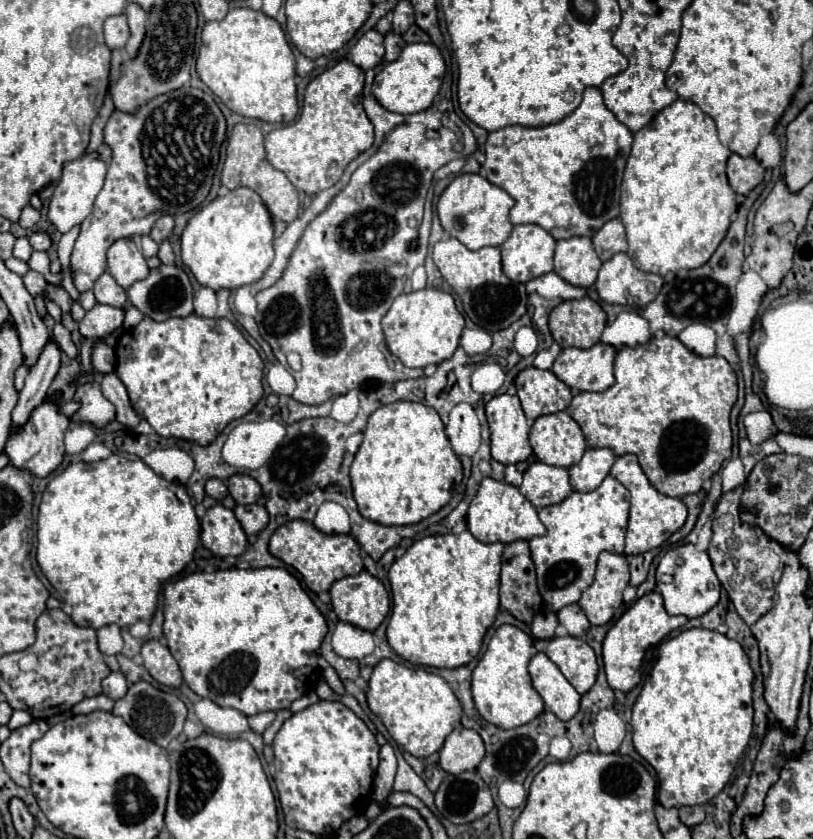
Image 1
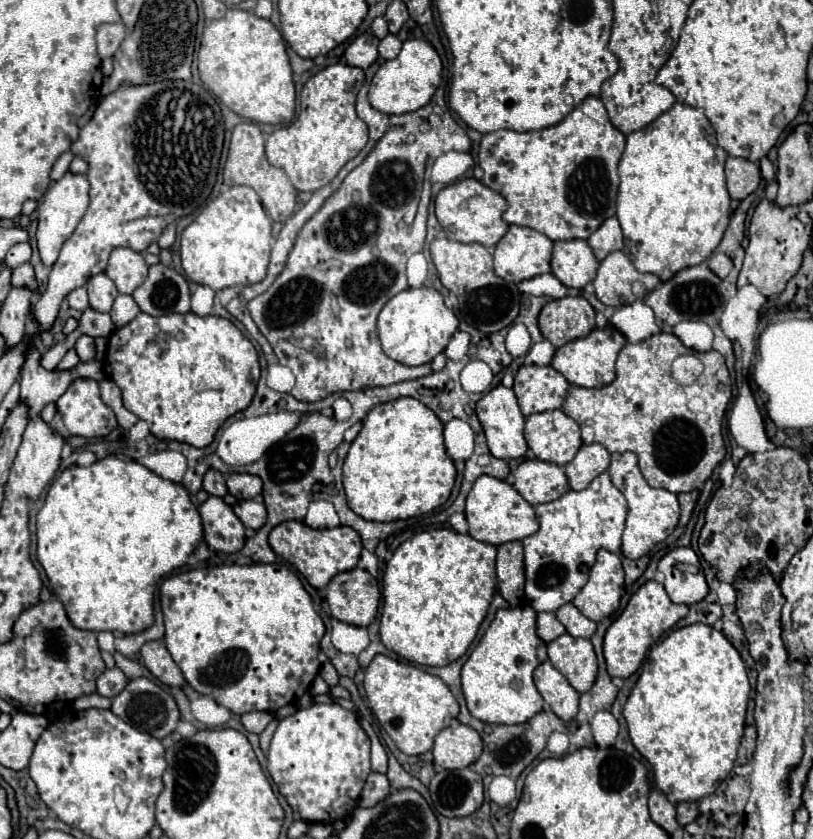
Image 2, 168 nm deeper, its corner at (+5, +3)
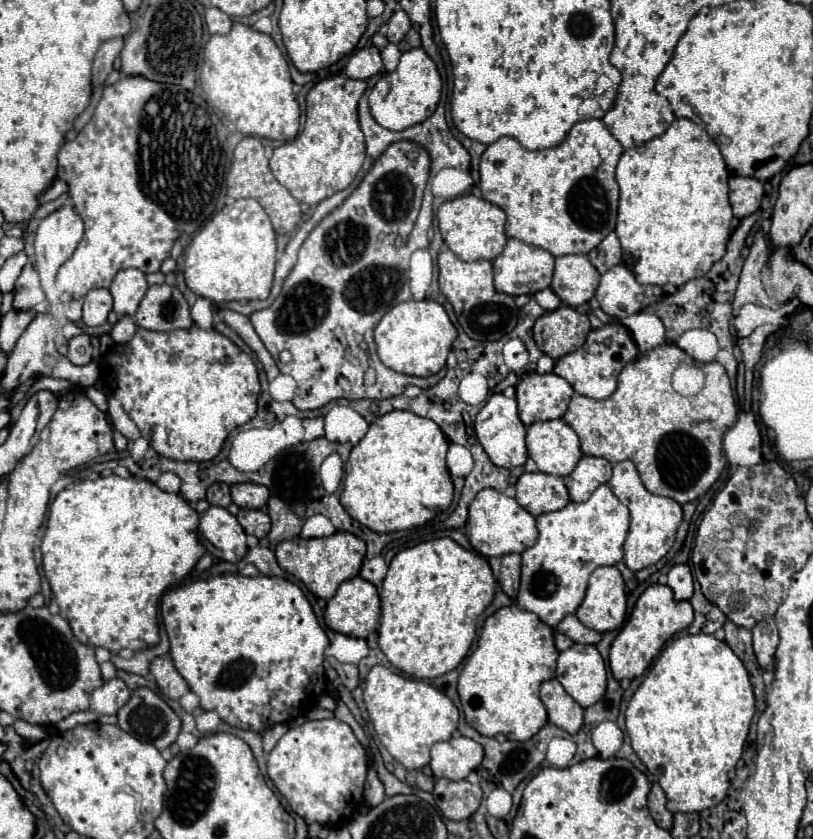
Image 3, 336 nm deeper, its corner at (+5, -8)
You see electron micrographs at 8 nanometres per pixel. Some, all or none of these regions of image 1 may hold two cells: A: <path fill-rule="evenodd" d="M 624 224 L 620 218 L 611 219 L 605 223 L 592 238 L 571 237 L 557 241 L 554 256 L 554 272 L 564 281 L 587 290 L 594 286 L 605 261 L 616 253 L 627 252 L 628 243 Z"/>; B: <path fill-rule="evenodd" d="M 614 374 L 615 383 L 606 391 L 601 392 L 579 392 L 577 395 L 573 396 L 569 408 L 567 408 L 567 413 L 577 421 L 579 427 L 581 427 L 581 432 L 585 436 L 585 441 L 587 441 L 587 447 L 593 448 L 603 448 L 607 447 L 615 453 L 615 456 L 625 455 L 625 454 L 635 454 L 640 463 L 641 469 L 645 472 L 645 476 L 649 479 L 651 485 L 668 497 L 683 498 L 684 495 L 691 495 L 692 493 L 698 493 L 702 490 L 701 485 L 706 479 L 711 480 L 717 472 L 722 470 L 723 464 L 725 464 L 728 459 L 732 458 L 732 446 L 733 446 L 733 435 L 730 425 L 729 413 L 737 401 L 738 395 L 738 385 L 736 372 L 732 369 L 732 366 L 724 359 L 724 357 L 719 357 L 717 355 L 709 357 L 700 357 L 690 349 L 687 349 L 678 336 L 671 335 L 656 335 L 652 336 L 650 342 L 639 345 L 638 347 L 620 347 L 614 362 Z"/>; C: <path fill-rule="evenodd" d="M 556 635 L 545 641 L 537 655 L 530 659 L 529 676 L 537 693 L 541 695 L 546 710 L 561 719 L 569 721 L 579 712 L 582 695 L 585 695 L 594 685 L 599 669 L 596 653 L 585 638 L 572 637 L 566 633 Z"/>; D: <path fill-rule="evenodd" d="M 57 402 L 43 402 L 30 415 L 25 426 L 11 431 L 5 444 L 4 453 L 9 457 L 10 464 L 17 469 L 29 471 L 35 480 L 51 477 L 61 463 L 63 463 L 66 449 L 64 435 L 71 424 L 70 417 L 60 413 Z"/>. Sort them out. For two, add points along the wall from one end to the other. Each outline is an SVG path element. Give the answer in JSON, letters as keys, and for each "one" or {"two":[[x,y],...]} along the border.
{"A":{"two":[[592,238],[592,245],[601,261],[601,266]]},"B":"one","C":{"two":[[542,650],[566,680],[581,695]]},"D":"one"}

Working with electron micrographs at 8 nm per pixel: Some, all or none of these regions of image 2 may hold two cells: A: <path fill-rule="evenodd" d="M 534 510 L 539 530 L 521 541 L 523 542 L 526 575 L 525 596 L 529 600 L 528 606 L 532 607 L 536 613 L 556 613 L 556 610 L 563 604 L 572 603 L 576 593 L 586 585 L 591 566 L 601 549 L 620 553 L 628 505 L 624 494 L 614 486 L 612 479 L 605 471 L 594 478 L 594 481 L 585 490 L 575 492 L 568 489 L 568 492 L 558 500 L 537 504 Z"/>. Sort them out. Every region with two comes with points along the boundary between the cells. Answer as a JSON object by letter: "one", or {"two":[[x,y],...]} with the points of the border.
{"A":"one"}

